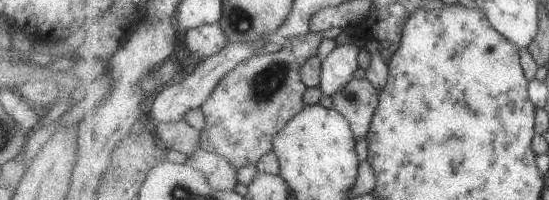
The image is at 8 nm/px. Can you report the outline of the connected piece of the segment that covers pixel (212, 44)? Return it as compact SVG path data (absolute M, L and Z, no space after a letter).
M220 22L205 24L186 32L186 46L199 58L208 58L223 51L228 37Z

